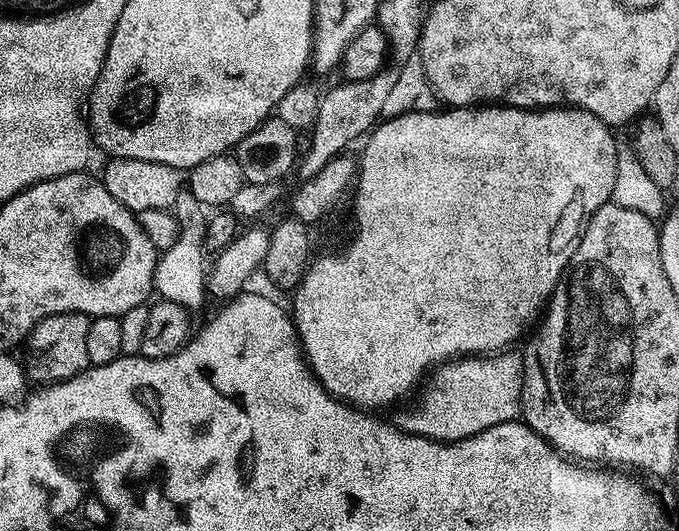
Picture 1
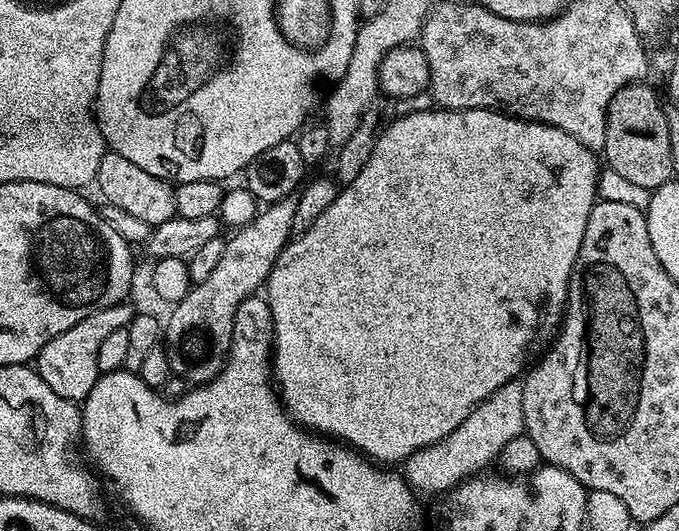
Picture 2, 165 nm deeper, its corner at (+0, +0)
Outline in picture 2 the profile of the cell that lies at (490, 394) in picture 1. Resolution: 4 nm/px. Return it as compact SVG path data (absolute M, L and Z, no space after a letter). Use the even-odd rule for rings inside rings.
M519 379L502 385L490 398L486 398L465 417L458 430L454 430L445 440L420 448L408 457L402 475L417 493L440 492L447 494L461 481L485 471L488 463L495 461L500 453L514 444L519 436L525 435L522 414L523 383Z

